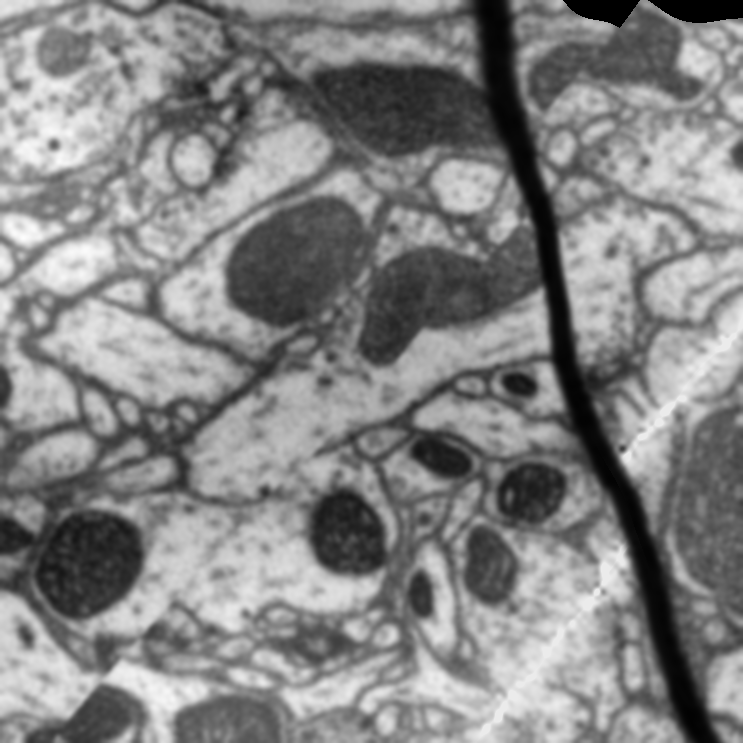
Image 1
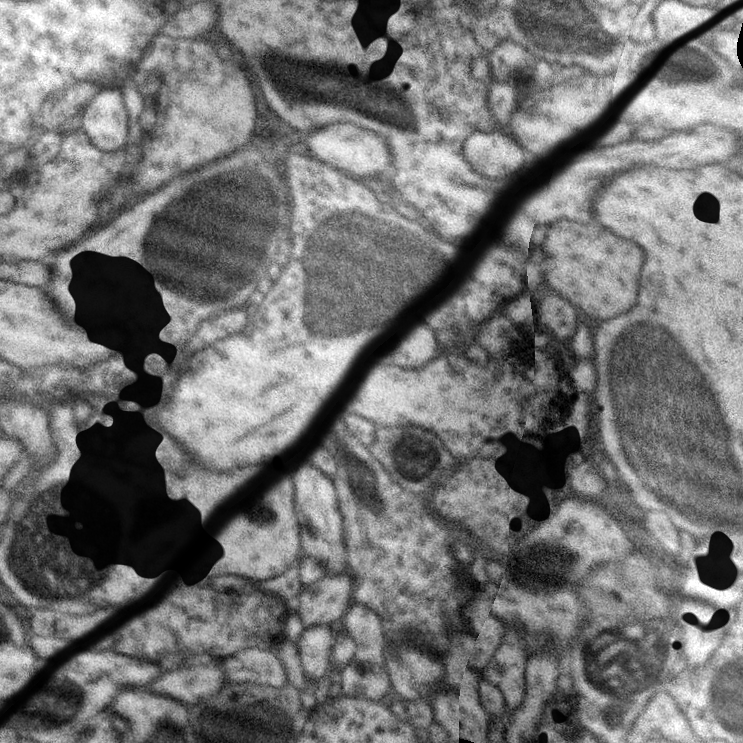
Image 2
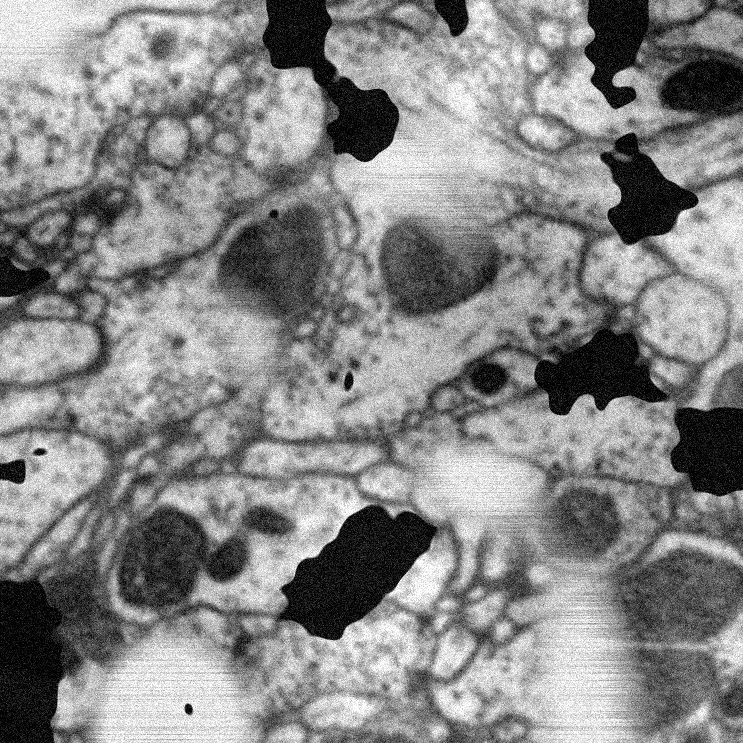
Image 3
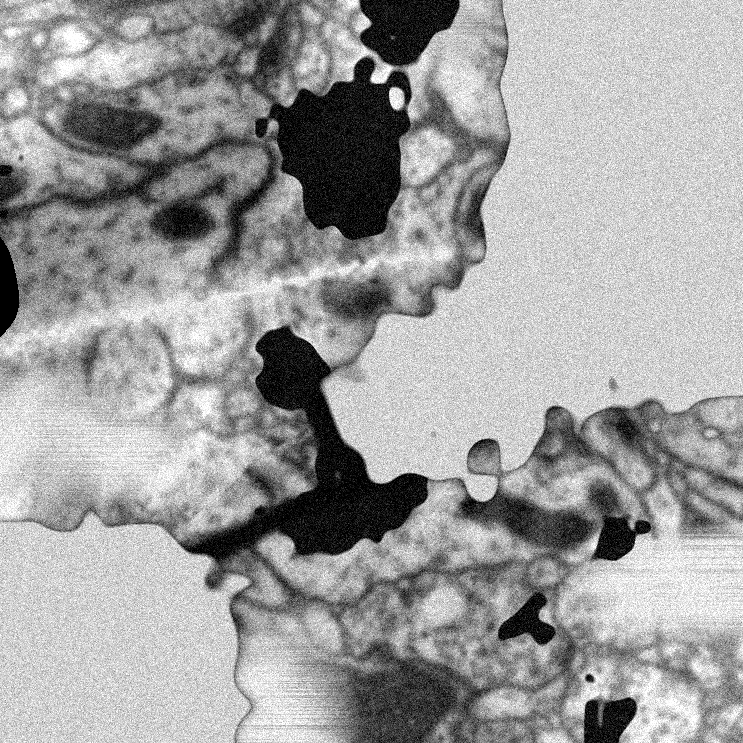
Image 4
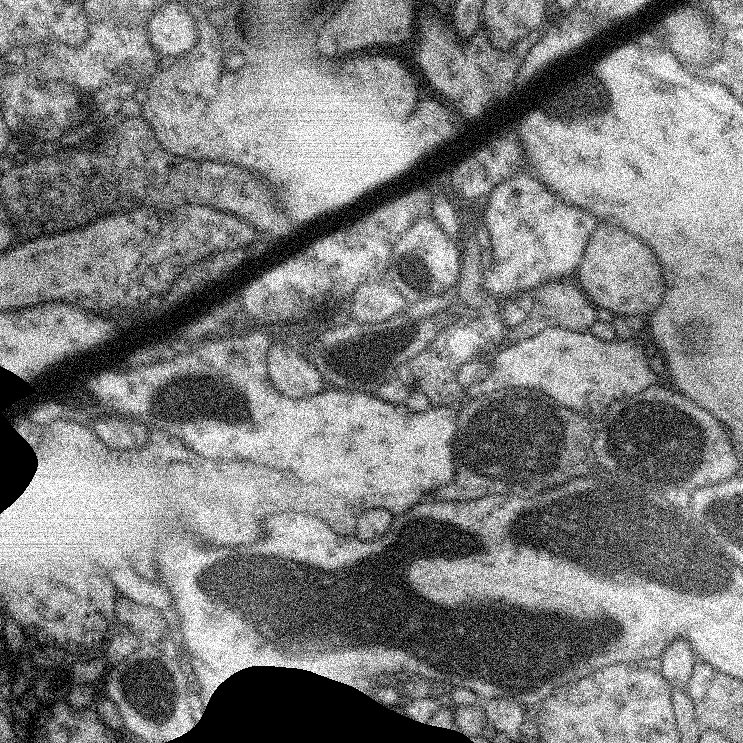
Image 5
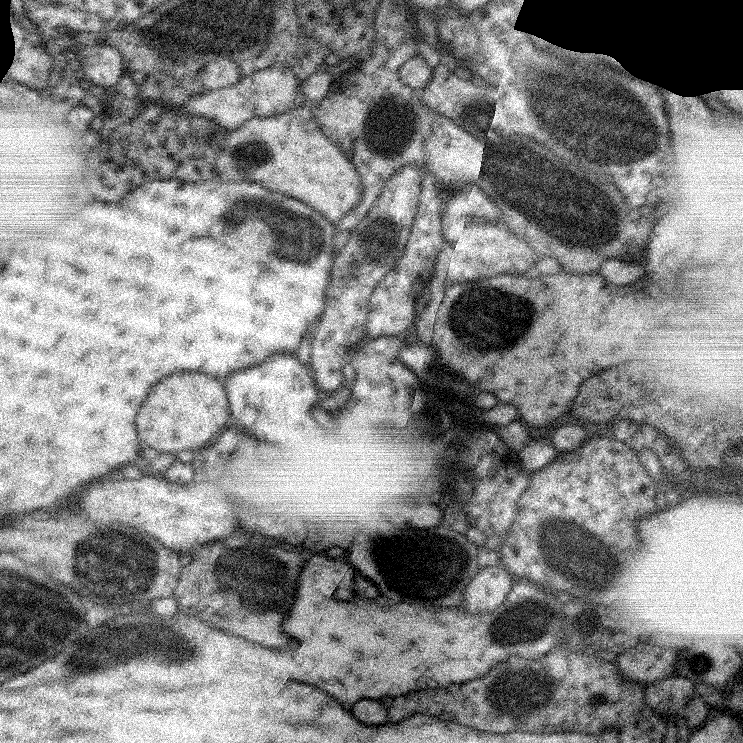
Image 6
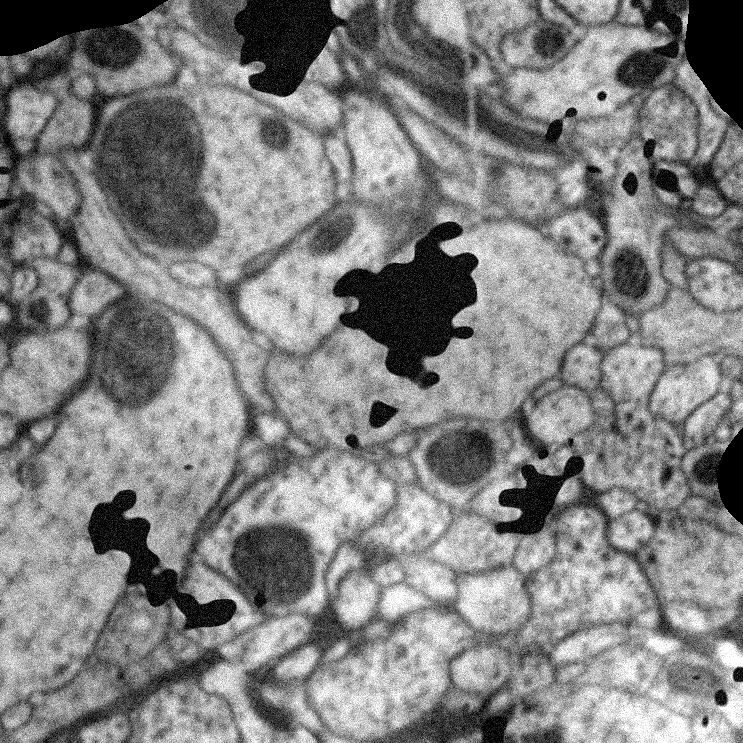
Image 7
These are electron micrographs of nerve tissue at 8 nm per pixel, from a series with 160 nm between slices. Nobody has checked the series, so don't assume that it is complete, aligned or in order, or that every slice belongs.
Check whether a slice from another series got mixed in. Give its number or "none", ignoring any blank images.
7

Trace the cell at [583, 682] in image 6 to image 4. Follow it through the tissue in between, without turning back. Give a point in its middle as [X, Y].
[489, 626]

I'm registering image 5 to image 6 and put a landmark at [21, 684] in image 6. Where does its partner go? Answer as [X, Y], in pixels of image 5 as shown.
[737, 584]

